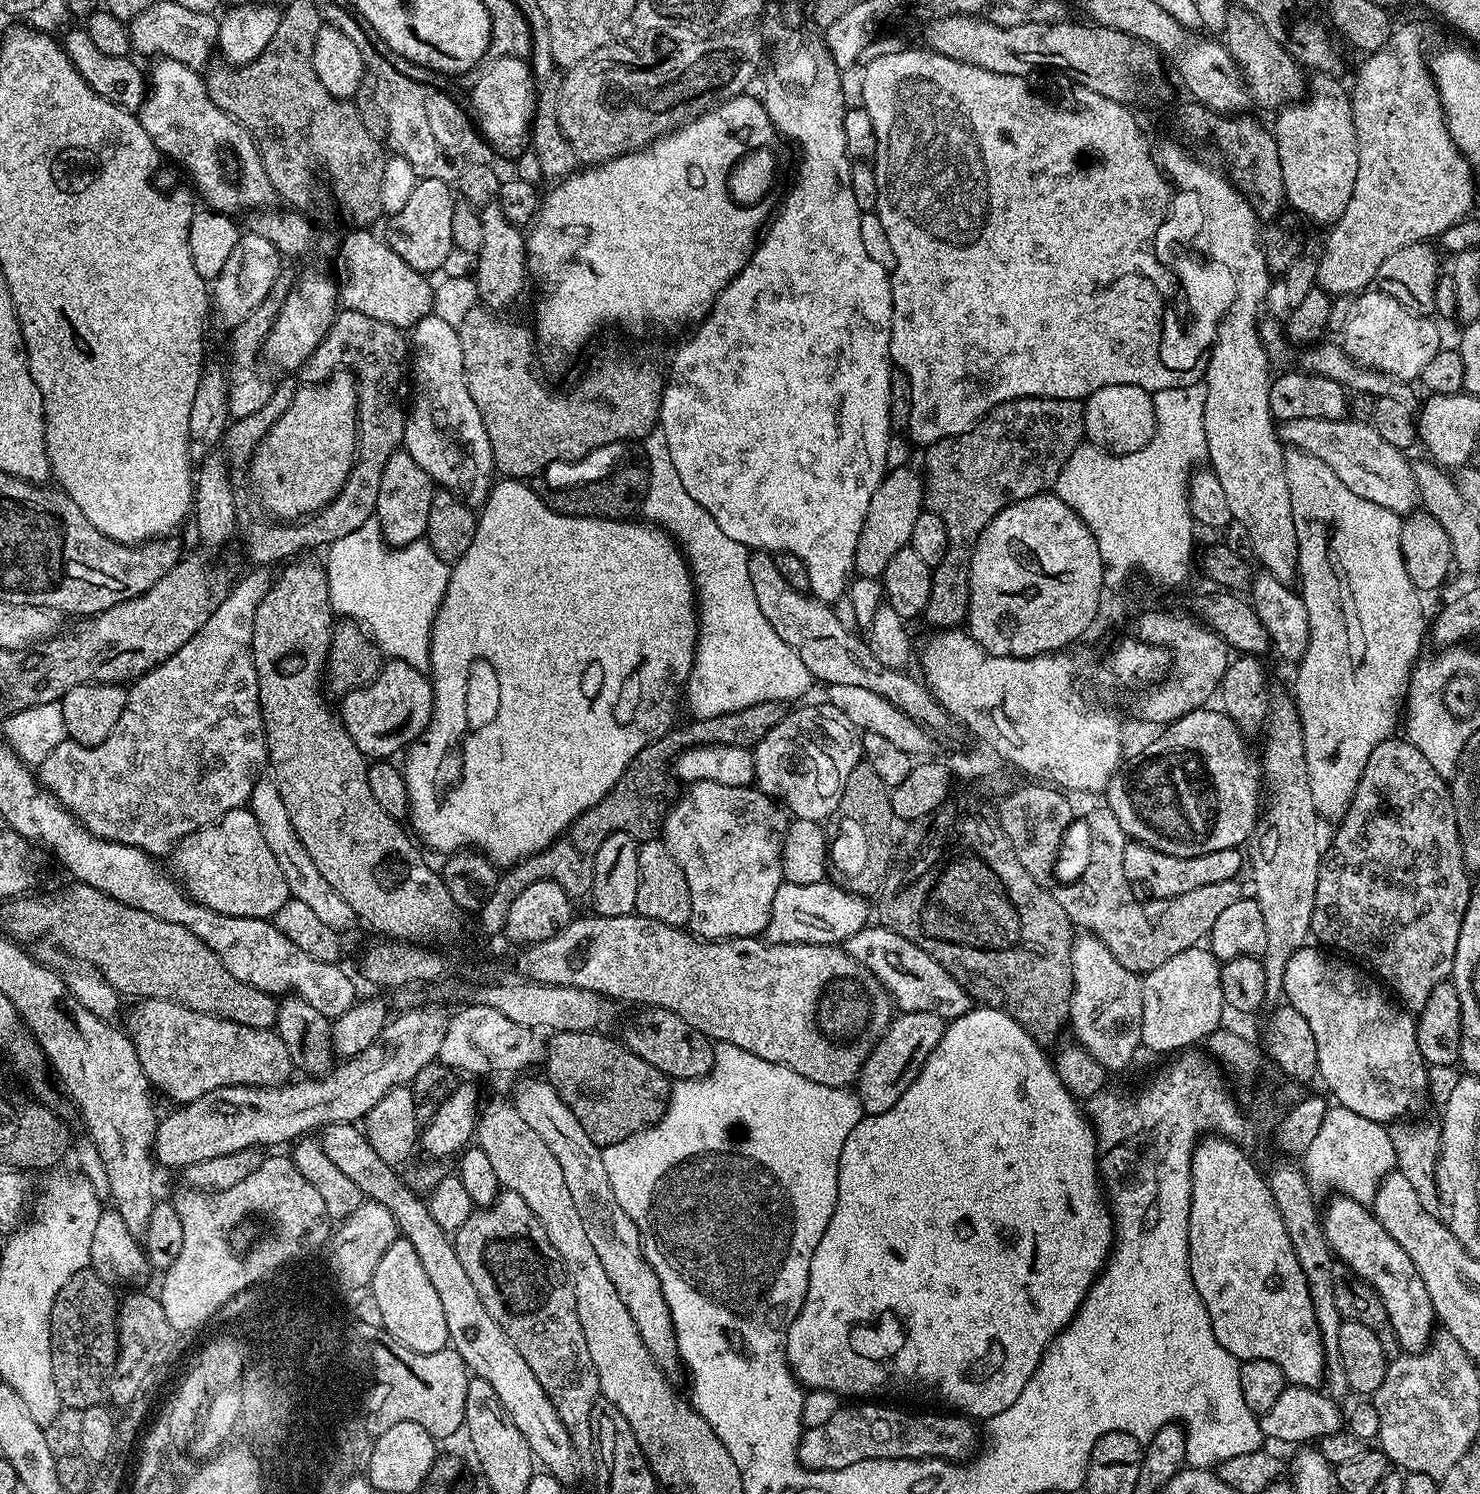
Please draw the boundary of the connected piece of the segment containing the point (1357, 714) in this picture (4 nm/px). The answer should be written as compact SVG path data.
M1288 450L1284 453L1286 462L1286 482L1290 486L1290 506L1294 518L1294 530L1298 538L1298 591L1305 602L1306 611L1309 615L1309 640L1308 649L1298 663L1296 669L1296 692L1294 699L1296 709L1300 715L1300 725L1304 735L1304 757L1306 758L1306 770L1310 778L1310 794L1314 794L1314 806L1325 821L1339 822L1344 819L1348 807L1352 801L1352 795L1356 784L1362 778L1362 770L1374 754L1374 746L1378 742L1389 739L1396 728L1396 723L1401 723L1402 713L1406 708L1408 699L1408 686L1412 683L1412 671L1418 657L1421 655L1420 647L1426 640L1426 620L1424 624L1424 604L1420 601L1421 593L1412 584L1410 574L1407 573L1406 562L1402 554L1402 528L1404 521L1401 513L1386 510L1386 506L1378 506L1378 502L1370 502L1366 498L1358 498L1346 482L1338 479L1338 474L1322 458L1314 458L1314 454Z

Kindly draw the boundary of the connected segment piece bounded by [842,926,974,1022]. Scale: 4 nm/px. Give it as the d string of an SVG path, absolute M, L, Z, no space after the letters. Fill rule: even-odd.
M883 926L872 927L858 930L858 934L843 941L842 947L858 962L862 962L866 970L878 978L878 982L882 982L900 1012L932 1012L945 1022L951 1022L972 1011L974 1001L968 991L938 961L930 958L926 950L914 946L910 938L894 930Z

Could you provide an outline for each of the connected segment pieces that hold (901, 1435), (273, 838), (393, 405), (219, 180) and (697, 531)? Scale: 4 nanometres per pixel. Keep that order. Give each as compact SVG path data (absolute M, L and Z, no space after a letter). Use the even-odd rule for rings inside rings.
M880 1402L845 1403L824 1425L804 1428L796 1452L800 1465L814 1470L842 1470L842 1466L878 1458L964 1462L977 1451L977 1425L963 1414L943 1416L940 1412L928 1412L925 1416L915 1416L876 1403Z
M257 779L256 785L252 788L250 810L254 818L258 818L262 838L266 838L266 846L274 850L274 858L278 858L278 866L282 866L282 878L286 878L289 897L298 902L306 902L306 906L310 906L310 910L314 910L314 914L322 918L322 922L326 922L326 926L341 934L347 933L347 928L352 923L357 923L356 911L350 906L350 902L346 902L346 898L342 898L342 894L334 890L334 886L330 886L330 882L326 882L326 878L322 878L322 873L319 872L318 866L314 866L310 854L306 854L306 846L302 846L290 822L286 802L282 802L275 783L271 779L264 779Z
M347 310L336 313L336 320L324 339L328 344L328 364L333 369L348 369L356 378L357 386L357 440L355 464L346 478L337 496L318 514L305 519L304 534L310 544L324 544L331 546L335 540L358 530L366 521L373 519L374 509L378 502L378 490L382 482L382 470L386 470L386 462L390 454L394 454L404 443L404 423L406 404L400 401L400 379L404 376L410 364L410 344L405 333L394 325L380 322L375 318L366 317Z
M157 59L150 72L150 83L146 88L146 95L143 104L138 109L140 124L150 134L154 146L165 157L177 160L185 164L192 171L192 180L196 183L195 191L204 195L204 200L209 209L214 212L225 212L228 208L228 179L224 173L224 160L220 157L223 148L230 148L233 153L248 152L248 140L252 137L239 122L232 116L227 116L208 97L208 91L204 85L204 76L197 69L187 68L182 62L168 59Z
M659 426L653 428L651 434L643 437L643 444L645 456L643 459L646 461L646 471L648 474L648 488L644 491L644 502L642 505L643 519L648 522L655 522L680 545L684 558L688 562L688 571L692 574L696 589L696 598L698 601L696 657L692 663L692 673L688 675L686 685L686 704L688 700L688 708L693 712L691 715L695 719L705 720L706 718L714 718L722 714L730 714L734 710L746 710L746 706L754 706L758 702L770 702L771 700L791 702L791 700L798 699L799 696L806 695L808 687L814 684L814 677L810 674L810 670L806 670L806 662L802 662L802 658L798 658L796 651L790 646L786 646L786 642L782 642L782 638L778 638L774 626L770 626L770 622L766 622L766 614L762 614L762 610L758 606L758 598L754 598L754 586L750 586L750 570L748 569L750 549L738 542L734 542L734 538L726 538L726 534L722 534L718 522L714 522L714 518L710 518L710 514L706 514L706 510L702 506L698 506L698 502L694 502L694 498L690 498L690 494L686 494L686 486L682 486L682 478L678 478L678 470L674 470L674 462L670 462L670 446L666 442L666 430L662 430Z

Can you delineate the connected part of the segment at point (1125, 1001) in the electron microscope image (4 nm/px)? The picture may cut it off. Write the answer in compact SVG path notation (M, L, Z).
M1080 934L1072 941L1072 954L1070 957L1070 965L1072 964L1072 997L1068 1000L1068 1016L1072 1019L1072 1030L1076 1034L1075 1041L1084 1047L1085 1050L1093 1056L1103 1068L1107 1068L1109 1073L1116 1074L1120 1072L1132 1059L1136 1056L1136 1051L1141 1051L1142 1045L1142 994L1144 993L1144 985L1141 977L1135 972L1126 970L1126 966L1122 966L1122 962L1118 962L1118 958L1114 958L1114 954L1110 954L1110 950L1106 946L1106 942L1102 942L1099 938L1091 934Z

